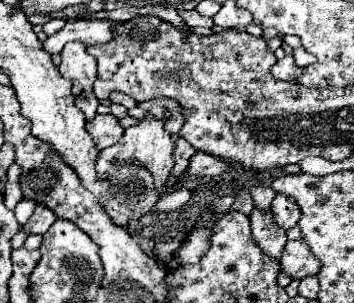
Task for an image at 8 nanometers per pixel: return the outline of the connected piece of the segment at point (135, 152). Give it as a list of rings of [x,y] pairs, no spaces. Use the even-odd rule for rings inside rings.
[[[166,111],[164,113],[164,119],[158,119],[154,117],[152,113],[146,113],[138,125],[132,125],[124,131],[120,143],[104,149],[96,161],[96,171],[102,179],[108,179],[106,171],[112,167],[112,161],[124,161],[124,159],[140,159],[140,163],[150,171],[154,173],[154,179],[156,179],[156,189],[162,189],[168,175],[170,175],[170,169],[174,167],[174,159],[172,159],[172,153],[174,153],[174,137],[164,129],[164,121],[170,119],[170,113]]]

